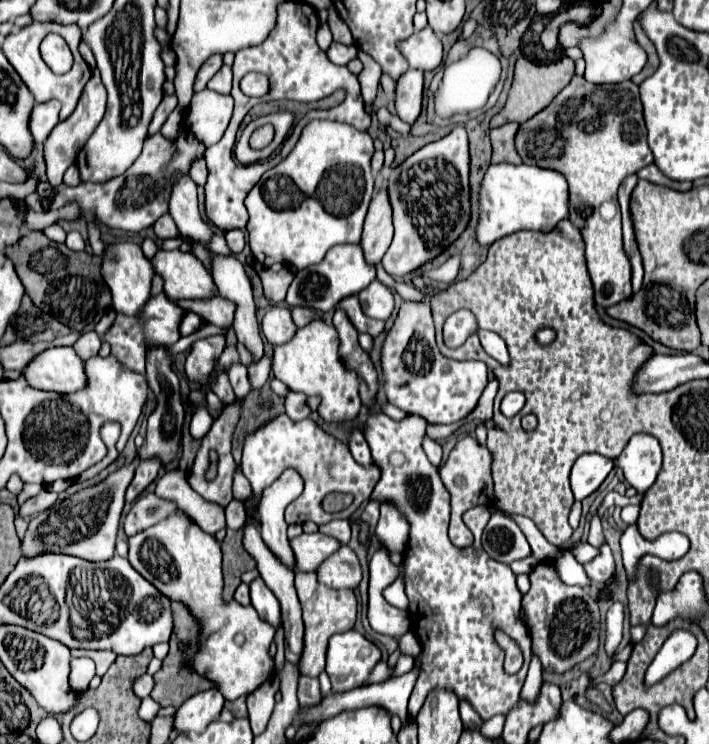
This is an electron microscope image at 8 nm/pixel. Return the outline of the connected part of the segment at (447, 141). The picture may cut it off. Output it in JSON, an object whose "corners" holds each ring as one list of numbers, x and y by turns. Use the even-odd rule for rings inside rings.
{"corners":[[455,126,451,134,423,146,391,172,389,196,393,204,395,236,383,256,383,266,393,278,411,276,465,232,471,218,469,162,467,130],[433,200,437,206,433,206]]}

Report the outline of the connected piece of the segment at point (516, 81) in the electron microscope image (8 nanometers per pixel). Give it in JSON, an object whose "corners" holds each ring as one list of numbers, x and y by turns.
{"corners":[[519,58,515,62,515,78,513,78,513,86,507,98,505,108,491,120,491,128,503,126,507,122,519,122,523,124,525,120,529,120,531,116,535,116,537,112,545,110,547,104,553,102,553,98,571,82,571,78,575,76,575,62,571,58,561,58,559,62,551,62,551,64,533,64,527,58]]}

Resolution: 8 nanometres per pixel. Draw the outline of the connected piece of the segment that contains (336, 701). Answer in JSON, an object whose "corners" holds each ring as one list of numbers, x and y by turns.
{"corners":[[415,662,413,670,403,674,403,676,395,676,395,678,389,678,385,682,377,682,377,684,369,684,365,688,357,688,357,690,351,690,351,692,343,692,339,696,325,696,323,698,323,704,319,704,319,708,315,712,307,712,307,716,303,716,303,712,297,712,297,722,321,722,325,718,331,718,343,710,355,710,355,708,365,708,365,706,383,706,387,708,391,714,399,714,401,718,407,716,407,700,411,696,411,690,415,686,415,680,419,676,419,664,421,662]]}

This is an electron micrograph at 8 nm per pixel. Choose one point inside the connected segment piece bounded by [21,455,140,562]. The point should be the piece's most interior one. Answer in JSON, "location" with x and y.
{"location":[85,525]}

